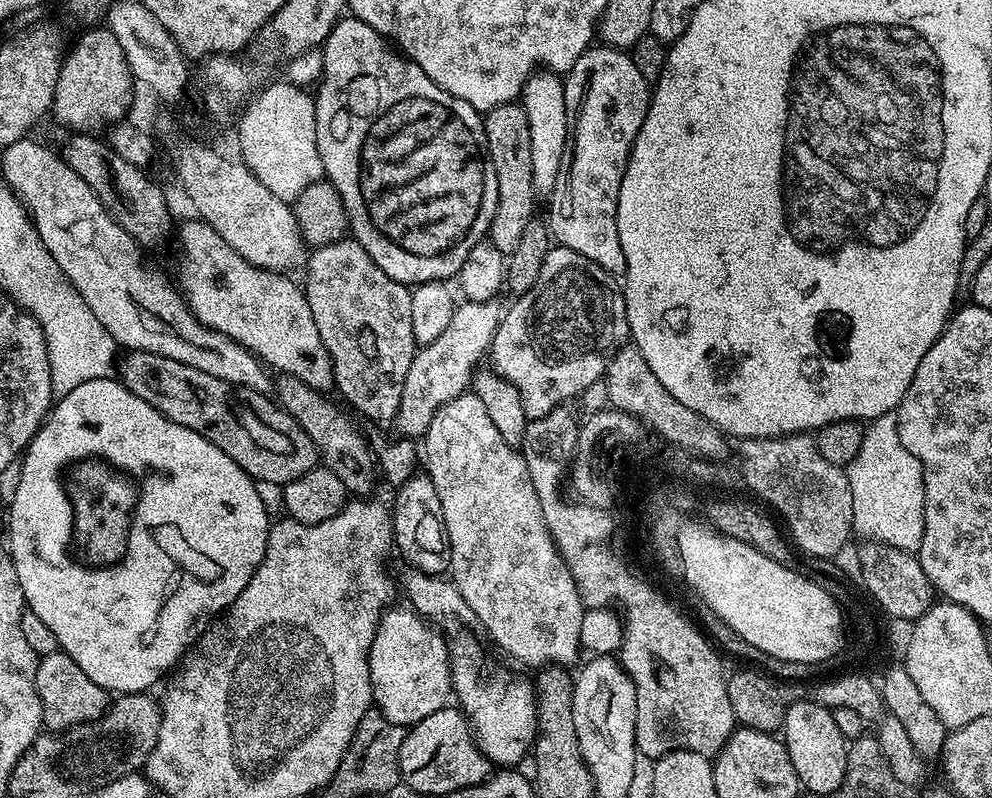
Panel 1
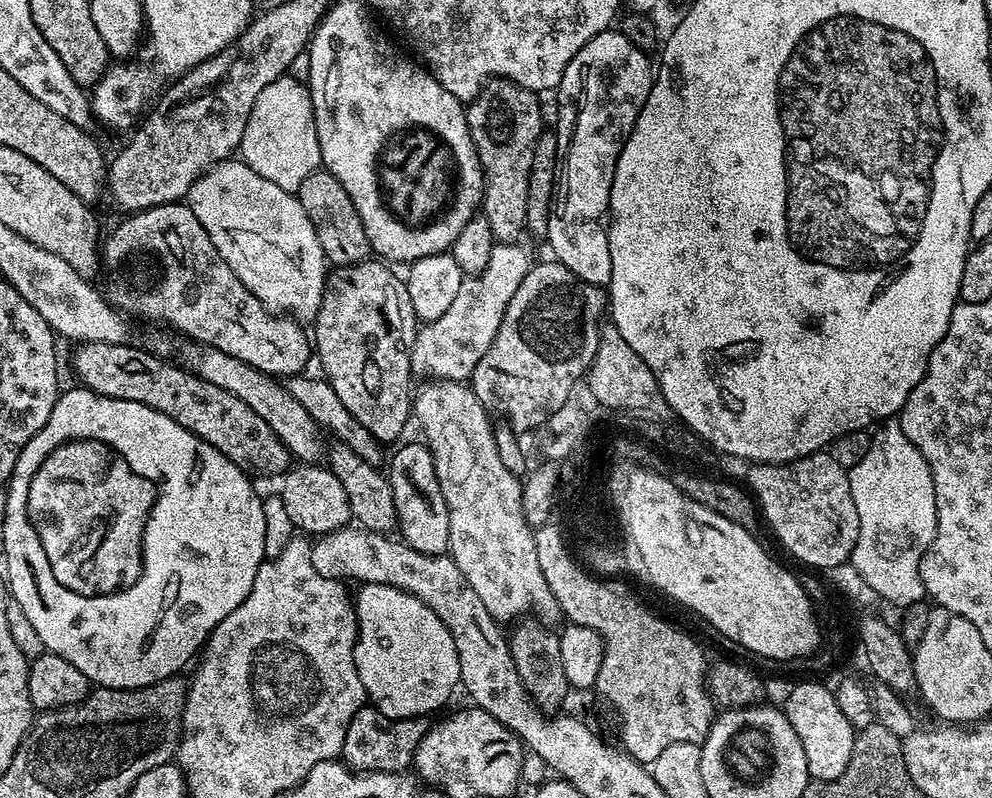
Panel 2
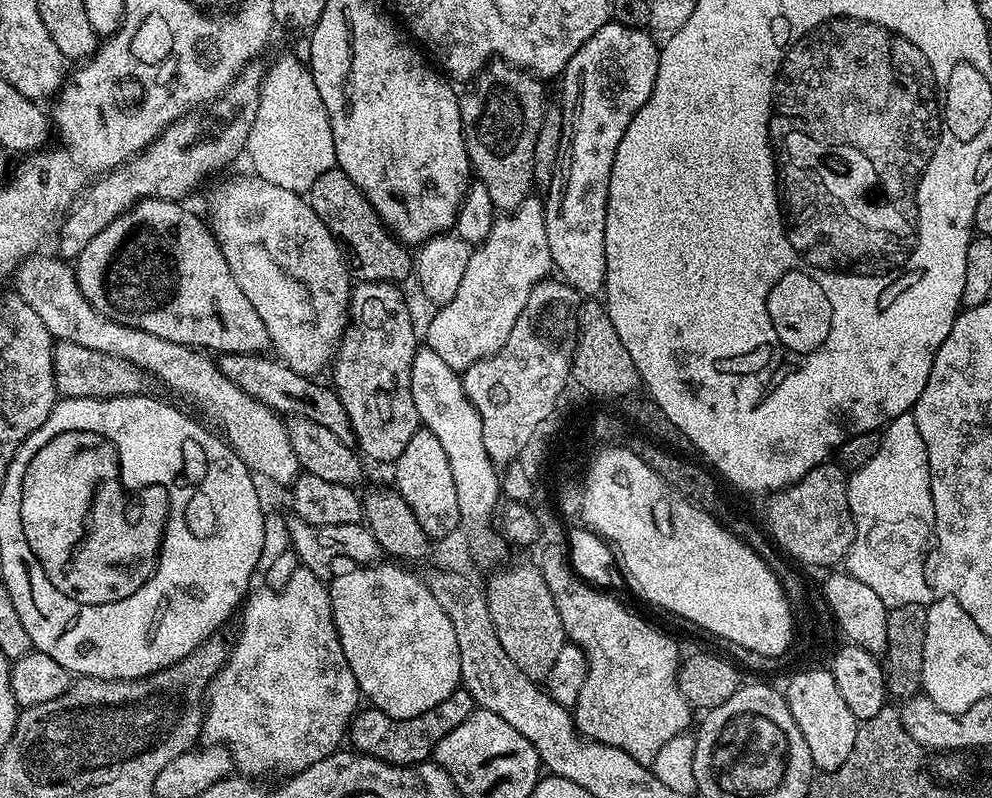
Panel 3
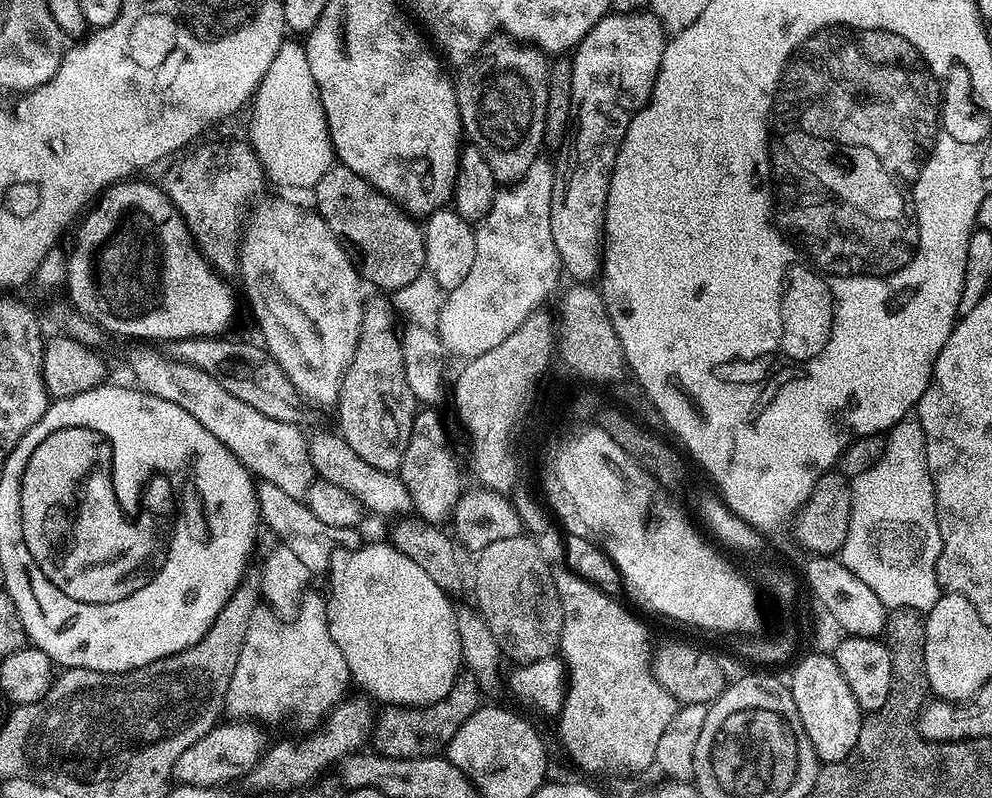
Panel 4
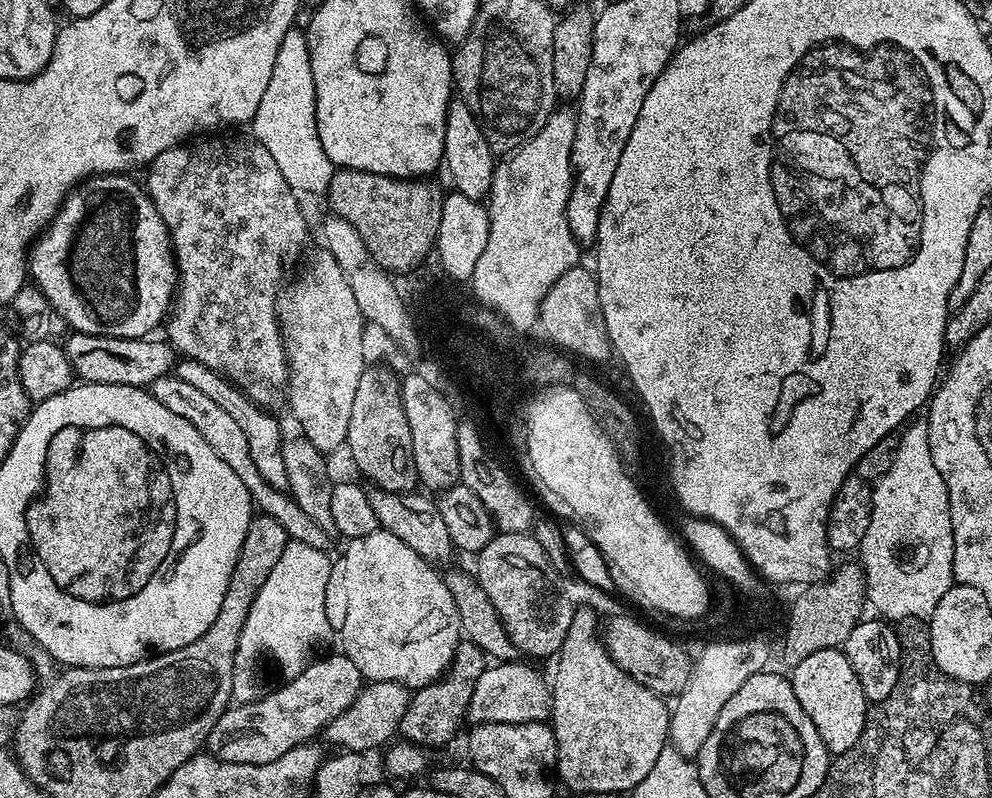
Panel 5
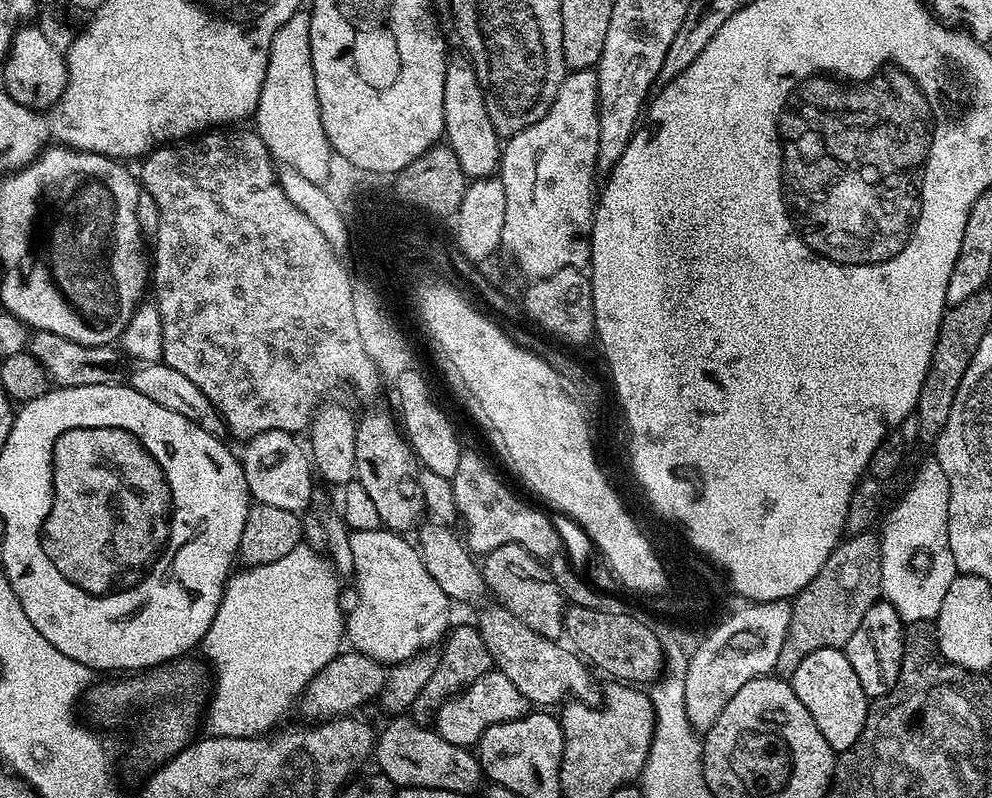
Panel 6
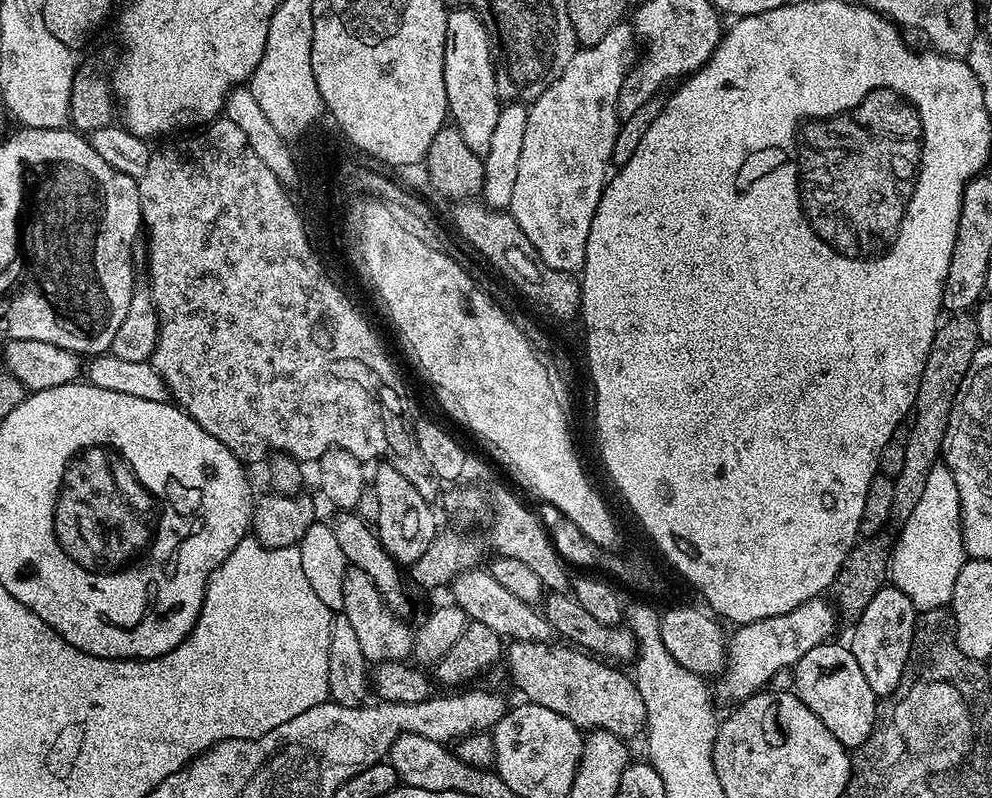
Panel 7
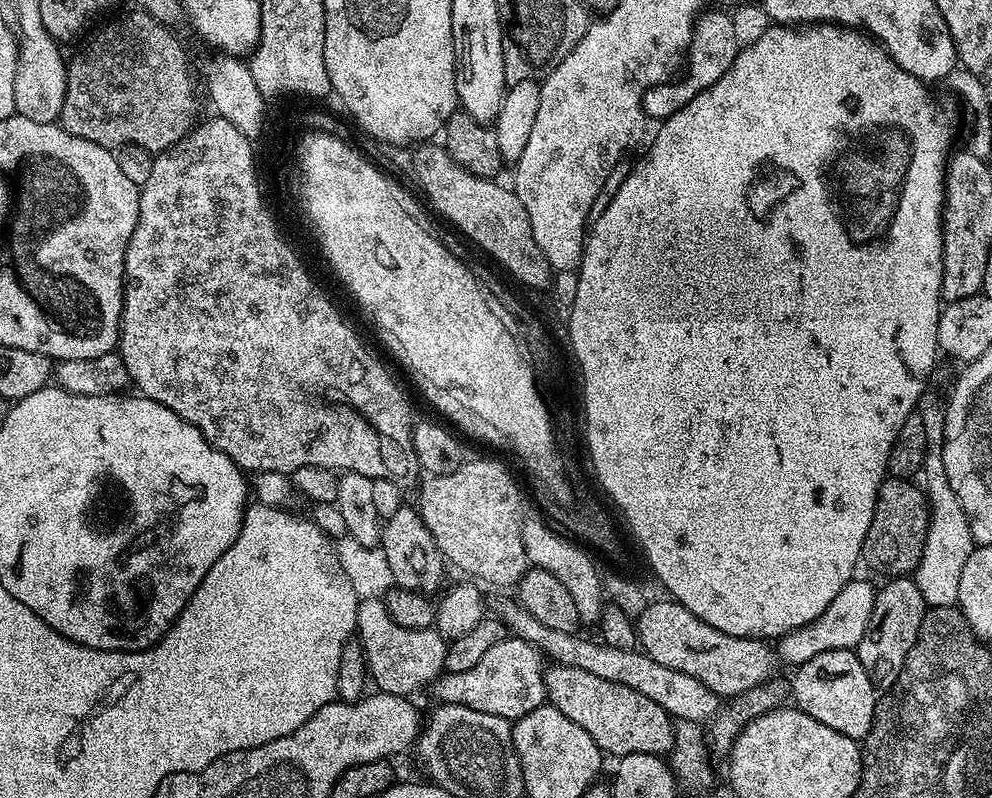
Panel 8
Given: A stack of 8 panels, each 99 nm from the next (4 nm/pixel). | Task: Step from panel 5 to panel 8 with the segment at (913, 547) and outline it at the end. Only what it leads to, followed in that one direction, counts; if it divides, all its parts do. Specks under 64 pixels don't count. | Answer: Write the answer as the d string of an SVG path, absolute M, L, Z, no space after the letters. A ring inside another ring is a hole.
M933 427L928 433L922 484L928 493L930 511L924 553L916 567L914 579L918 590L922 590L925 605L933 608L953 606L958 598L958 581L962 579L962 569L966 567L966 558L970 558L974 541L970 534L970 522L962 510L962 502L958 502L954 490L950 490L950 478L946 478L943 427Z

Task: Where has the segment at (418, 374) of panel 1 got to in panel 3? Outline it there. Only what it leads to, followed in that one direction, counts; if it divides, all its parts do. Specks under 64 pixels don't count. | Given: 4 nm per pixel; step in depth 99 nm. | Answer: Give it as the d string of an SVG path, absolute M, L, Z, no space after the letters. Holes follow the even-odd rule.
M528 196L522 206L518 206L514 211L497 215L492 223L492 233L468 257L466 274L462 274L458 294L454 294L450 302L435 309L436 313L428 324L426 344L434 350L434 354L438 354L438 358L442 358L442 362L446 362L446 366L463 370L500 351L506 338L510 338L510 330L514 330L514 322L518 322L518 314L522 314L522 306L526 306L526 298L530 298L530 290L553 271L550 242L546 242L544 200L538 196Z

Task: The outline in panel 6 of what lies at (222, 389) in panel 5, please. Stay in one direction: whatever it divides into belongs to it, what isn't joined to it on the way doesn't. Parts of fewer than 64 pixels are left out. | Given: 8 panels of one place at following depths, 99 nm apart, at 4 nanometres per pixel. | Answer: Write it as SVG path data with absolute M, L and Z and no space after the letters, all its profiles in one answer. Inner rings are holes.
M284 430L263 431L249 439L241 451L240 461L247 488L255 503L277 507L278 510L290 510L297 514L303 513L314 492L314 472L309 455L298 444L299 440L293 433Z

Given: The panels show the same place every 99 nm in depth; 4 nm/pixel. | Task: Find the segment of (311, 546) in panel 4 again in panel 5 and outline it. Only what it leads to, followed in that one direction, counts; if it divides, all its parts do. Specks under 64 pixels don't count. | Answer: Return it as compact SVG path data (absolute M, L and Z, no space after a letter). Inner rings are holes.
M174 374L158 378L150 385L150 391L154 398L158 398L158 402L162 402L162 406L166 406L166 410L178 414L178 418L186 418L186 422L190 422L190 426L194 426L194 430L198 430L198 434L202 434L206 442L210 442L214 454L218 454L218 458L222 458L222 462L226 462L226 466L230 466L230 470L234 470L234 474L242 478L242 486L246 486L246 490L252 496L253 505L263 515L274 518L274 522L279 522L282 530L286 530L289 540L306 542L306 546L315 548L327 549L329 547L330 536L315 524L313 518L308 518L299 509L298 502L292 499L287 491L275 488L262 478L262 474L258 472L258 467L254 464L254 459L250 456L250 445L246 440L246 435L234 422L233 417L226 414L225 410L222 410L213 399L209 399L197 387L190 386L190 383L184 382Z

